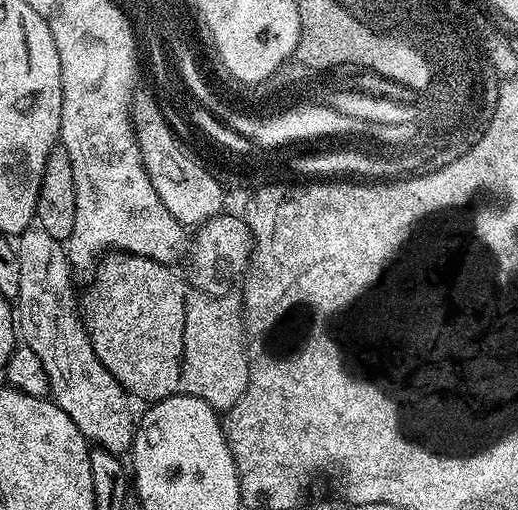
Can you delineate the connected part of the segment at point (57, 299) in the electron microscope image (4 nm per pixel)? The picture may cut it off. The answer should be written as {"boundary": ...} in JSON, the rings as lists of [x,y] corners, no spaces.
{"boundary":[[[32,226],[18,237],[17,251],[21,262],[17,332],[22,343],[31,348],[33,354],[37,354],[37,358],[41,358],[41,366],[45,366],[45,374],[49,374],[50,399],[55,401],[58,408],[65,410],[69,418],[73,418],[73,426],[77,426],[77,430],[81,430],[81,434],[92,445],[116,454],[130,453],[131,443],[135,441],[137,416],[136,413],[131,413],[130,402],[132,401],[129,399],[129,393],[120,386],[117,378],[113,378],[113,374],[109,374],[109,370],[105,370],[105,366],[93,350],[91,337],[87,334],[80,309],[77,307],[75,288],[71,285],[73,269],[67,260],[66,247],[57,238],[49,238],[49,234],[45,234],[42,228]]]}

